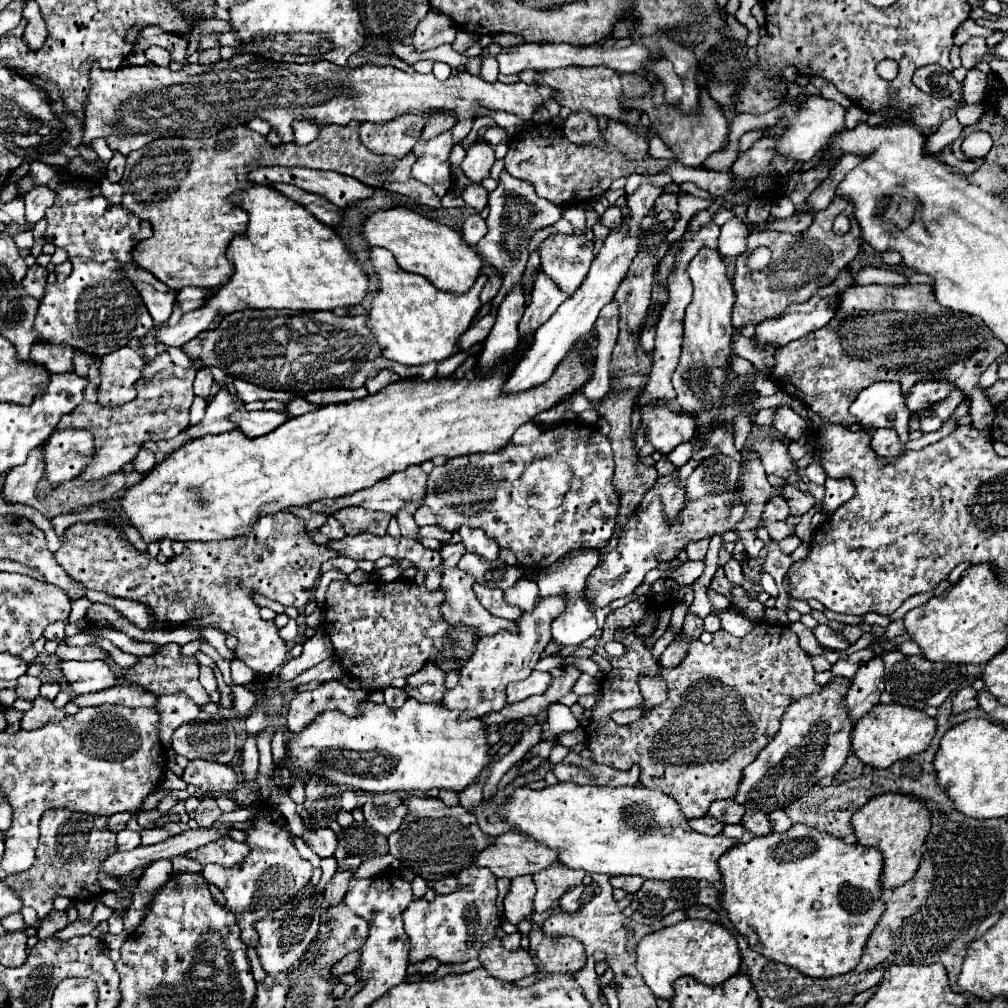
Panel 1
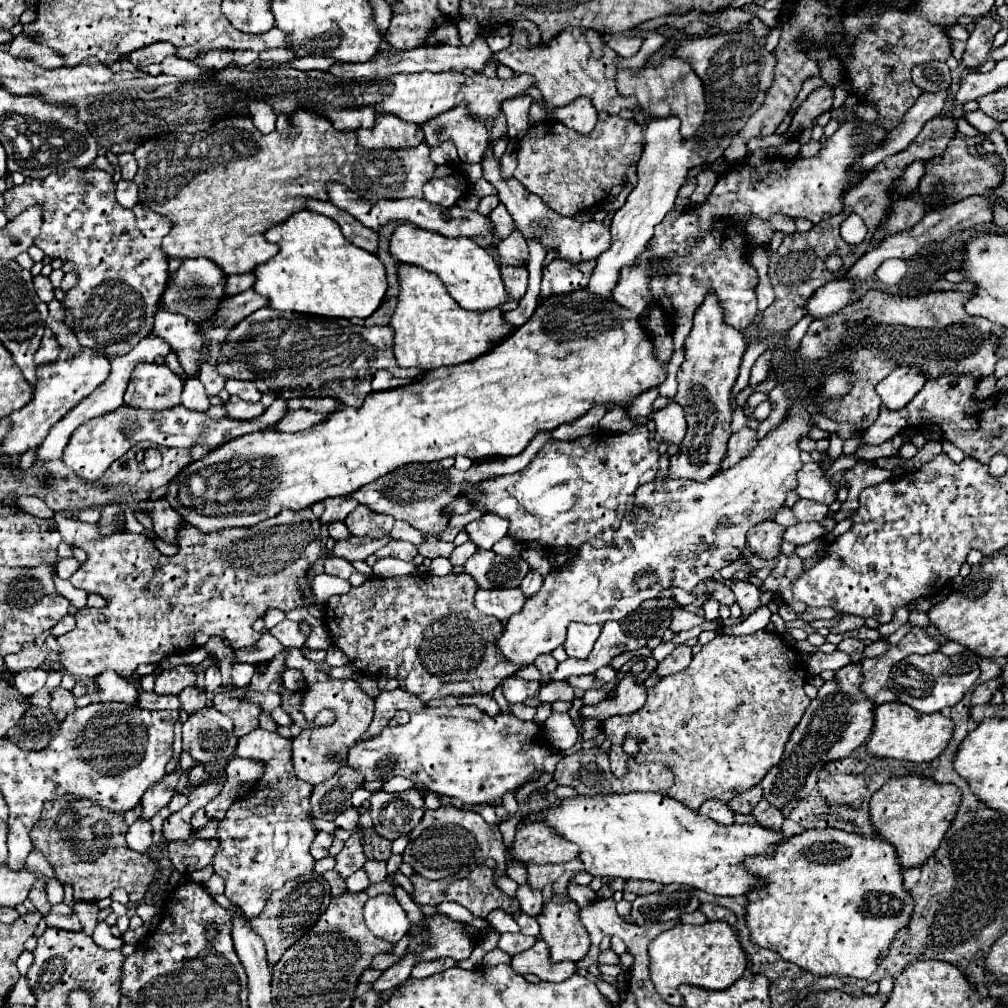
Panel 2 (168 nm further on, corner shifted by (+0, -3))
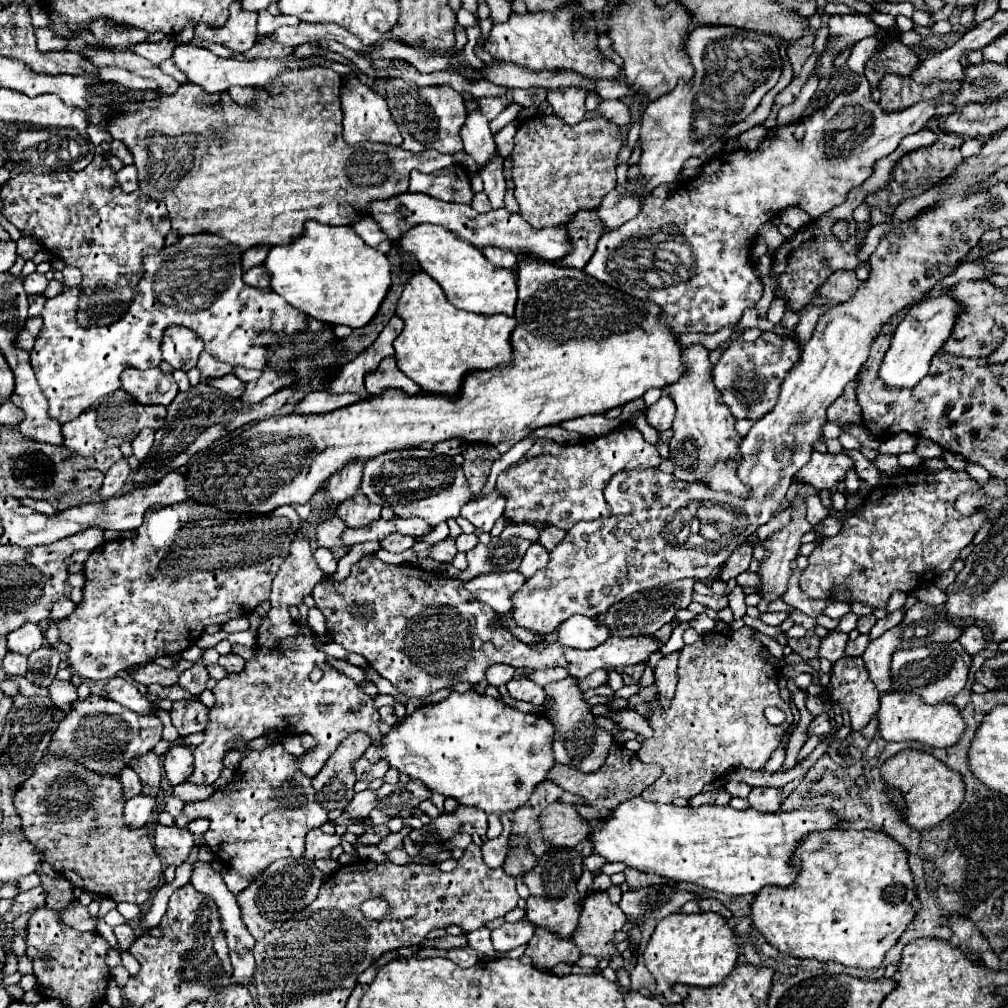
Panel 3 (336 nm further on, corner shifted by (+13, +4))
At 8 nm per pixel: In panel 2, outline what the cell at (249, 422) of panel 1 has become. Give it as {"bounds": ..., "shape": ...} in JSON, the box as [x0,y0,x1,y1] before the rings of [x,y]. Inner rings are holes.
{"bounds":[275,410,329,432],"shape":[[[299,410],[299,412],[289,412],[285,414],[277,424],[275,424],[275,430],[281,430],[281,432],[299,432],[299,430],[305,430],[317,422],[321,422],[323,418],[327,418],[329,414],[327,412],[309,412],[309,410]]]}

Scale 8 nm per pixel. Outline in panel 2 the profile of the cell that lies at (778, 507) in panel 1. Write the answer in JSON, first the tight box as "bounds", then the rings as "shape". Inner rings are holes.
{"bounds":[747,520,785,558],"shape":[[[775,520],[761,522],[759,526],[751,528],[751,534],[747,534],[747,546],[763,558],[773,558],[779,554],[783,532],[785,532],[785,526],[777,524]]]}

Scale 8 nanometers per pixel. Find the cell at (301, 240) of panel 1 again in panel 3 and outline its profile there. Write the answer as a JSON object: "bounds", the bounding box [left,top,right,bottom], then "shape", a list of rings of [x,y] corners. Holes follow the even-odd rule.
{"bounds":[264,221,392,329],"shape":[[[308,221],[304,227],[304,235],[298,241],[290,245],[272,247],[264,265],[272,273],[272,281],[270,281],[272,289],[280,297],[284,297],[292,307],[304,311],[306,315],[318,321],[324,321],[330,325],[348,325],[352,329],[364,327],[376,317],[392,285],[390,261],[384,253],[374,251],[370,245],[366,245],[364,239],[356,235],[352,227],[332,227],[332,225],[322,225],[318,221]]]}

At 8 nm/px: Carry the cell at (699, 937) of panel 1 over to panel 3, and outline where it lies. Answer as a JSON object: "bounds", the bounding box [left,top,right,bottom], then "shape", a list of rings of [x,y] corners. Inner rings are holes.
{"bounds":[644,913,738,1003],"shape":[[[672,913],[664,917],[644,951],[644,961],[648,971],[656,979],[656,991],[670,1003],[680,1003],[682,997],[672,991],[672,985],[698,985],[710,987],[722,983],[736,965],[738,959],[738,939],[734,931],[728,927],[726,919],[718,913]]]}

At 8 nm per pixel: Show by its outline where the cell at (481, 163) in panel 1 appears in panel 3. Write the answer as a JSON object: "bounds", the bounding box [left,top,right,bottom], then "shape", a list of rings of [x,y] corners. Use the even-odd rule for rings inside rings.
{"bounds":[386,79,466,153],"shape":[[[390,79],[386,85],[386,101],[394,123],[402,135],[402,149],[412,153],[422,153],[426,149],[436,149],[438,153],[458,153],[462,151],[460,129],[466,121],[466,105],[458,91],[448,85],[418,87],[412,81]]]}

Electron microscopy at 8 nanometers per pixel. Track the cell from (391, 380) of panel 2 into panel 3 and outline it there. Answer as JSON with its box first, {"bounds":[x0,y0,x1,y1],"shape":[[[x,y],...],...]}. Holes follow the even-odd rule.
{"bounds":[366,357,422,395],"shape":[[[394,357],[384,359],[380,363],[378,371],[366,377],[366,391],[370,395],[382,395],[388,389],[400,389],[406,395],[416,395],[416,393],[422,391],[412,379],[408,379],[406,375],[402,375],[402,371],[398,371]]]}

